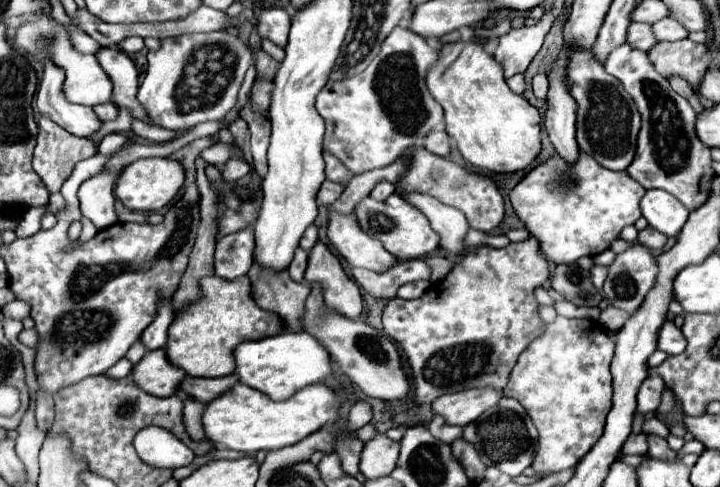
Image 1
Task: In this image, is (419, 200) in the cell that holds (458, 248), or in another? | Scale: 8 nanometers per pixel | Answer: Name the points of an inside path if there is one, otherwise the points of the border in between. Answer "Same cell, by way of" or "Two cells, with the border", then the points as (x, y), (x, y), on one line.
Same cell, by way of (446, 221)

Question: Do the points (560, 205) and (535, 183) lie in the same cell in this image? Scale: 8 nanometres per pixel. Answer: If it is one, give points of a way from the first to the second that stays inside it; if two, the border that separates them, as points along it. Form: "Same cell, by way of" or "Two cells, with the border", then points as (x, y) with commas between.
Same cell, by way of (548, 200)

